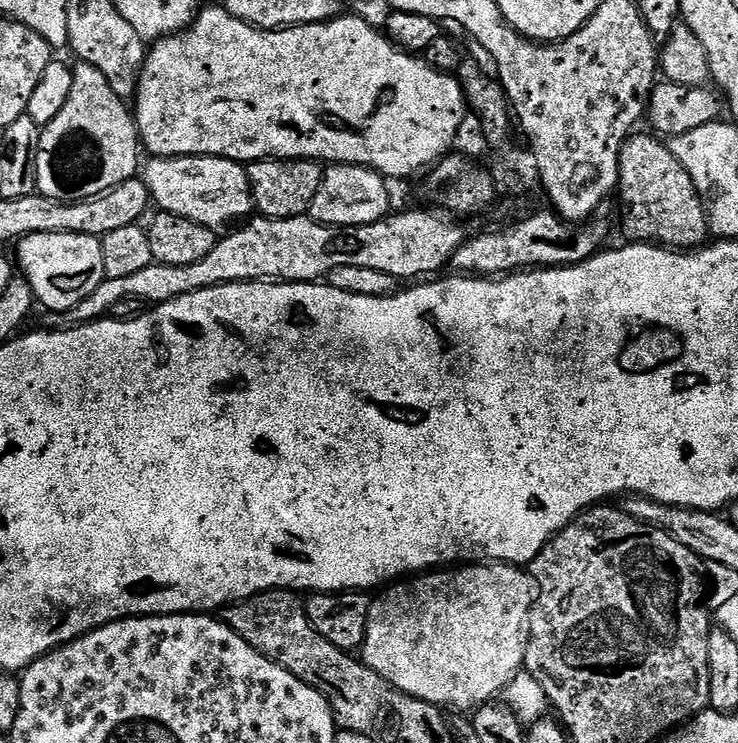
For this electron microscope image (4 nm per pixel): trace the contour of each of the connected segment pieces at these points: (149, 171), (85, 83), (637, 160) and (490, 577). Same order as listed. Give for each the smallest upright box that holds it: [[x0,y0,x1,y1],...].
[[142,156,254,229],[36,62,142,204],[618,135,709,250],[362,562,538,710]]

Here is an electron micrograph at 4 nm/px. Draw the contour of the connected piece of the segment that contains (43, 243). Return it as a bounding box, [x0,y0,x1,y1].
[15,234,106,313]

